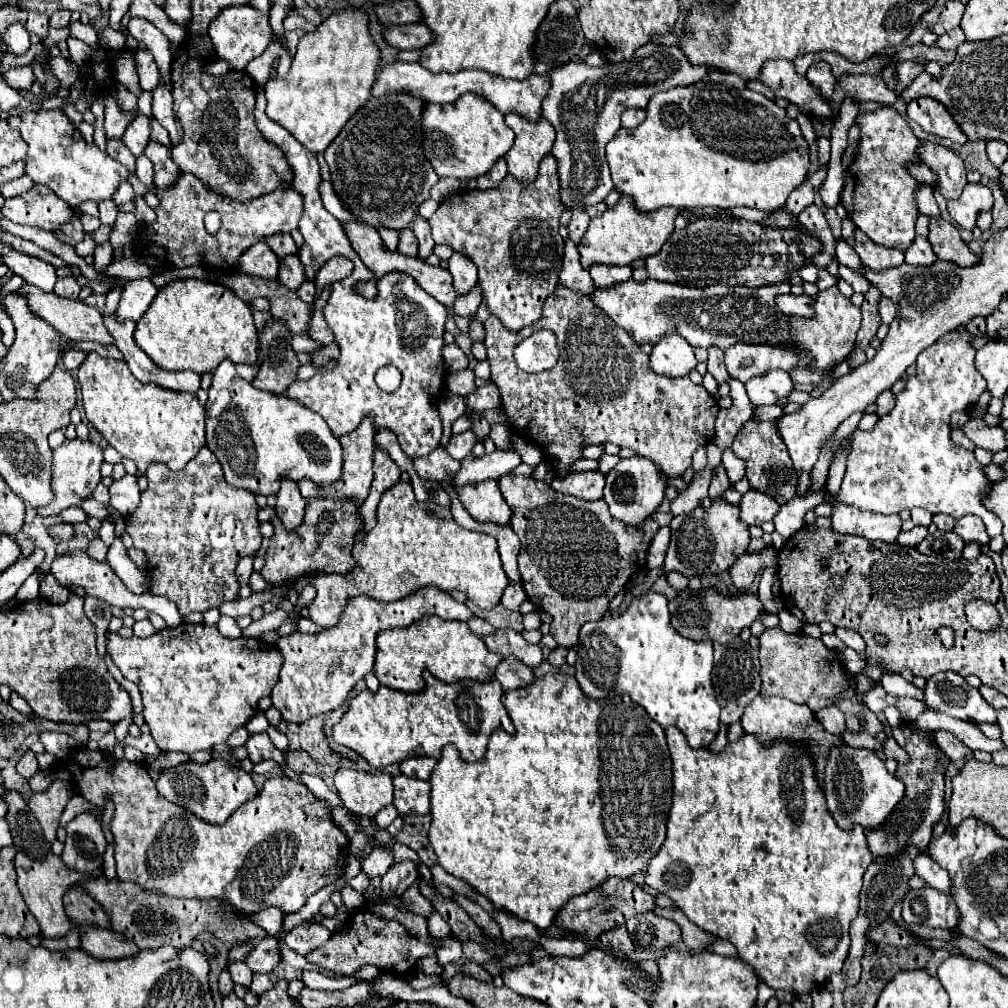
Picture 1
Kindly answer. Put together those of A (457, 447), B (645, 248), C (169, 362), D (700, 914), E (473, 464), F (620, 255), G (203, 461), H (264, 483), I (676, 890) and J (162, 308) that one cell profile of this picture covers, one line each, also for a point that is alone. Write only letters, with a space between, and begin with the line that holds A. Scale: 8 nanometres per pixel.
A
B F
C J
D I
E
G
H

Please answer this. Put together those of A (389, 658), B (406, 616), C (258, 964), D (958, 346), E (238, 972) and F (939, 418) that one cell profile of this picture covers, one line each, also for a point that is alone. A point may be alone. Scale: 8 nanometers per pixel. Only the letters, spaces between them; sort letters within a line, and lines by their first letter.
A
B
C
D F
E

